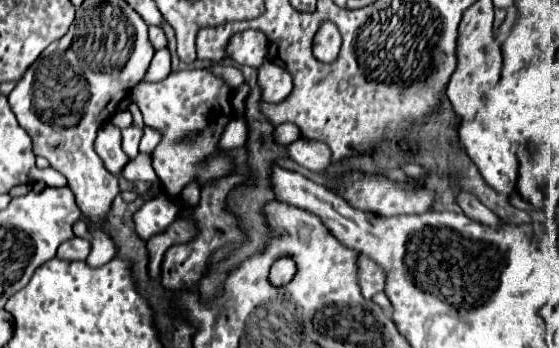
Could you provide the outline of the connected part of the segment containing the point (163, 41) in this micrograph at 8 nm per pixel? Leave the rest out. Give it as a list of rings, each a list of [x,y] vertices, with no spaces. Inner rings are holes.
[[[149,26],[149,40],[153,44],[153,48],[165,48],[167,46],[167,38],[165,38],[165,32],[163,28],[159,26]]]

